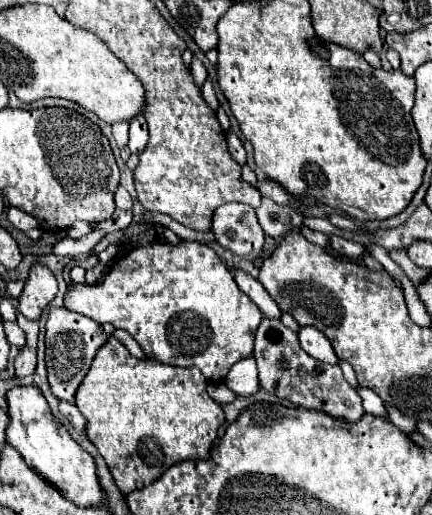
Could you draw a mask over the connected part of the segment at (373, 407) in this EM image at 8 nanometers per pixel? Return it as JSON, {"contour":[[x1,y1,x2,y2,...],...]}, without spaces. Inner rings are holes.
{"contour":[[357,388,357,392,359,392,359,396,363,398,363,408,365,408,367,414,375,414,375,416,387,420,387,408,385,408,383,400,381,400,373,390]]}

